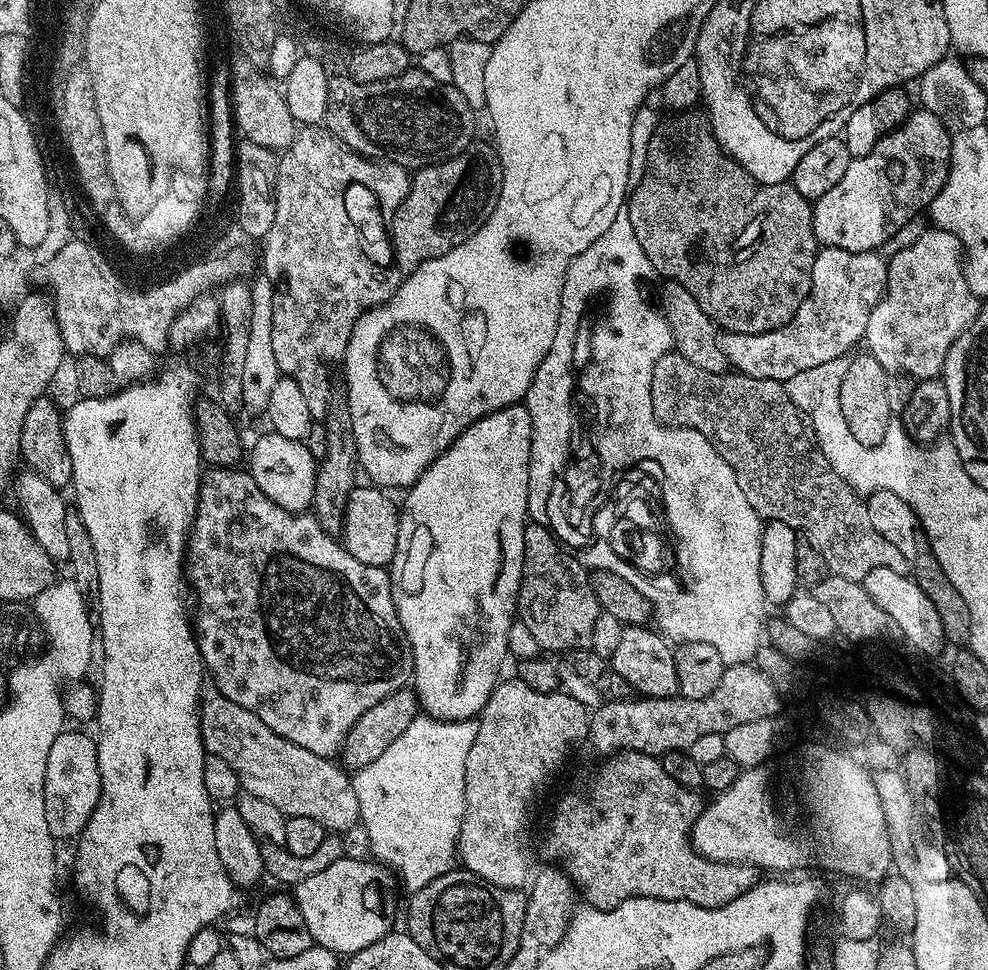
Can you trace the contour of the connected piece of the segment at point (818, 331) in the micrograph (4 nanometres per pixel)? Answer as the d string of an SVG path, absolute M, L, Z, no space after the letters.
M821 247L816 254L810 290L802 306L798 306L791 322L778 330L770 330L762 334L724 332L720 336L722 354L726 354L729 365L739 375L781 382L794 378L794 374L802 374L802 370L822 366L822 362L834 362L847 357L853 351L851 348L864 340L864 331L870 322L870 314L874 306L878 306L878 302L883 298L884 288L887 285L888 260L879 251L851 252L850 250Z

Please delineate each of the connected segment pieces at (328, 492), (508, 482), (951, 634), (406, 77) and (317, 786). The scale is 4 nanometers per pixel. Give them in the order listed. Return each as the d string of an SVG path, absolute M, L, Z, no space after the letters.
M336 382L328 389L328 405L322 418L326 430L326 456L316 468L316 481L312 491L311 511L316 521L327 532L339 533L344 526L344 511L352 489L357 487L358 461L356 459L356 439L350 418L348 393L343 383Z
M513 406L511 408L503 408L497 412L491 412L488 416L483 416L476 424L472 424L466 431L458 437L458 439L438 457L433 464L420 476L420 479L412 483L412 487L407 489L404 500L404 508L399 509L400 521L398 522L398 546L394 550L394 558L390 565L390 575L392 578L392 597L394 598L394 606L398 618L402 622L402 630L408 639L408 645L412 651L412 674L411 683L414 685L414 691L419 707L423 709L429 716L433 716L436 720L470 720L479 714L484 708L485 699L491 694L494 682L501 679L500 673L500 656L502 658L508 656L508 625L510 618L517 615L516 610L516 590L518 587L518 577L522 574L522 562L524 561L524 525L526 523L526 458L530 454L530 446L532 445L532 423L530 422L530 414L528 409L523 406Z
M878 490L869 492L866 496L870 522L886 542L898 546L898 551L902 558L906 558L907 574L929 595L930 600L938 608L938 615L942 620L944 635L949 641L963 645L971 638L970 610L963 600L962 594L950 586L950 578L942 574L942 566L938 566L938 558L934 558L934 550L926 538L924 528L920 525L918 514L898 494L893 494L890 490Z
M416 66L409 67L408 71L398 74L398 78L390 78L386 82L356 84L346 74L332 74L328 77L323 127L357 156L376 158L383 154L409 170L423 168L425 164L435 164L438 160L449 160L465 152L473 143L475 118L474 111L457 88L452 84L434 82L434 78L430 78Z
M212 694L201 703L200 733L205 753L228 763L243 791L278 806L285 817L314 818L314 822L336 834L357 827L360 811L349 773L329 757L310 754L310 750L294 746L294 742L274 734L262 718L219 694Z

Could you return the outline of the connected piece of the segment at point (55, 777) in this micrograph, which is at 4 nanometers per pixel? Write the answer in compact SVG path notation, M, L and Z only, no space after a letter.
M60 732L58 738L54 738L54 746L50 746L50 758L46 758L44 779L46 826L50 826L53 838L57 842L75 841L86 822L90 822L90 814L94 814L94 806L98 806L99 797L100 775L95 739L84 732Z

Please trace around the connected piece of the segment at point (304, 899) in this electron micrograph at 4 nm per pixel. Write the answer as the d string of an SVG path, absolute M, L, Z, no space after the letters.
M345 858L295 885L296 905L302 910L302 918L306 918L306 926L317 945L337 954L351 954L388 935L390 925L384 913L384 888L380 885L381 865L371 863Z

